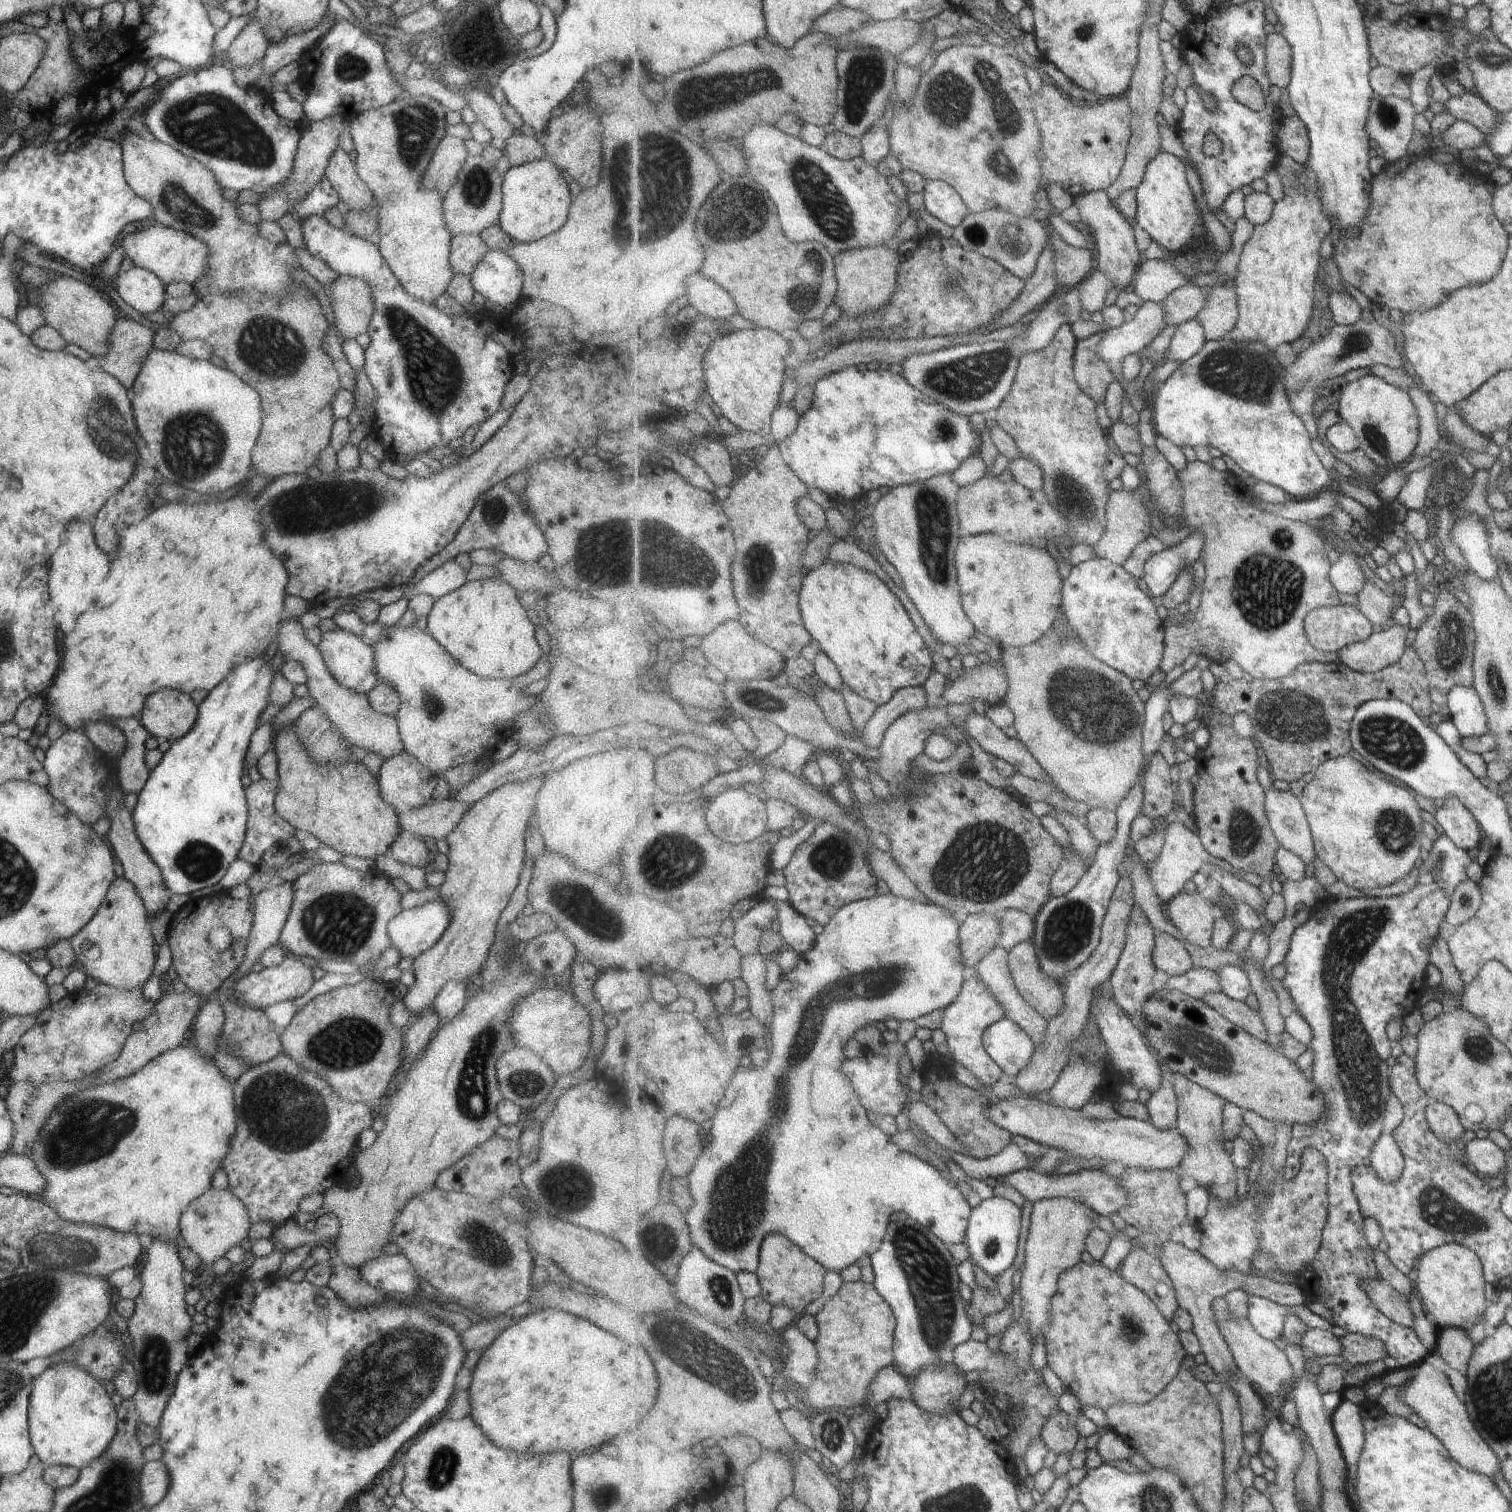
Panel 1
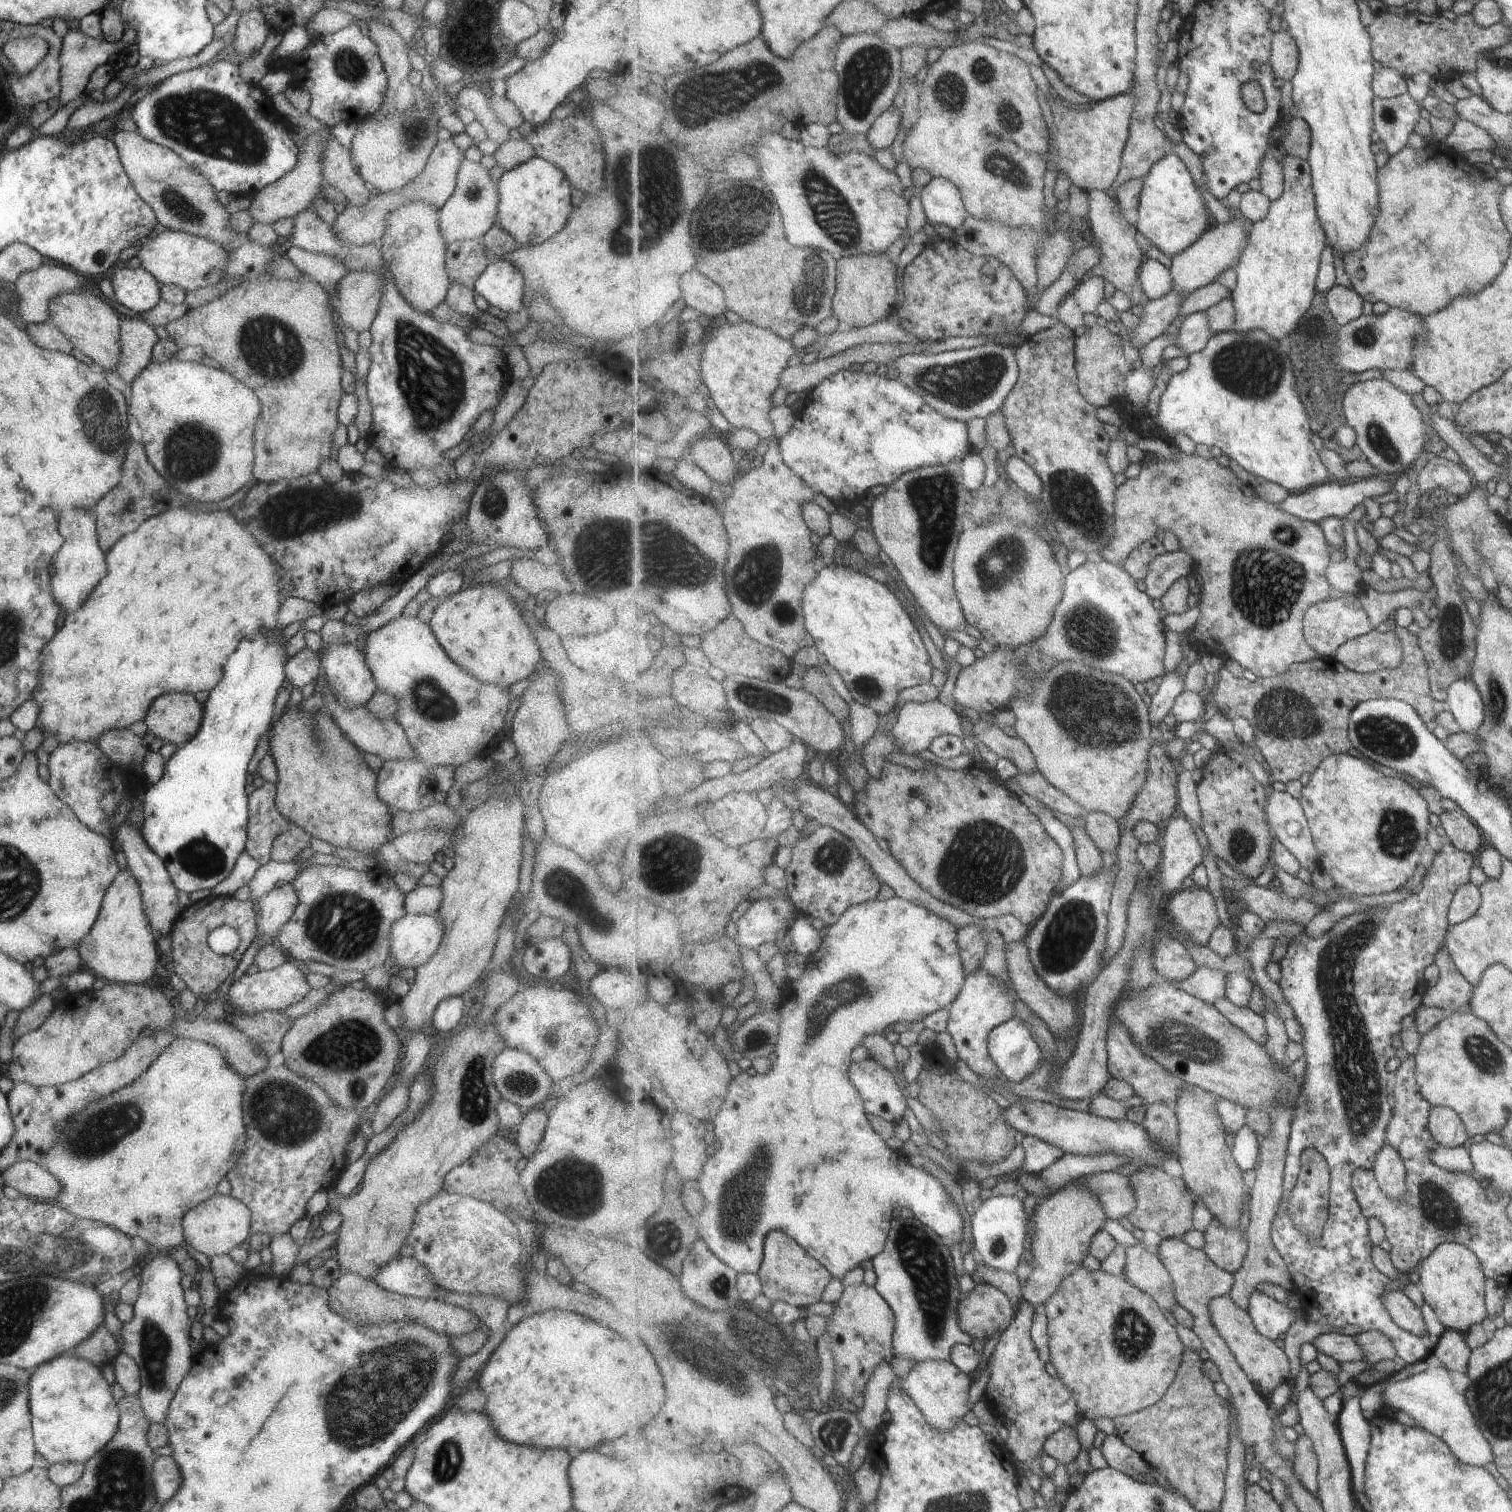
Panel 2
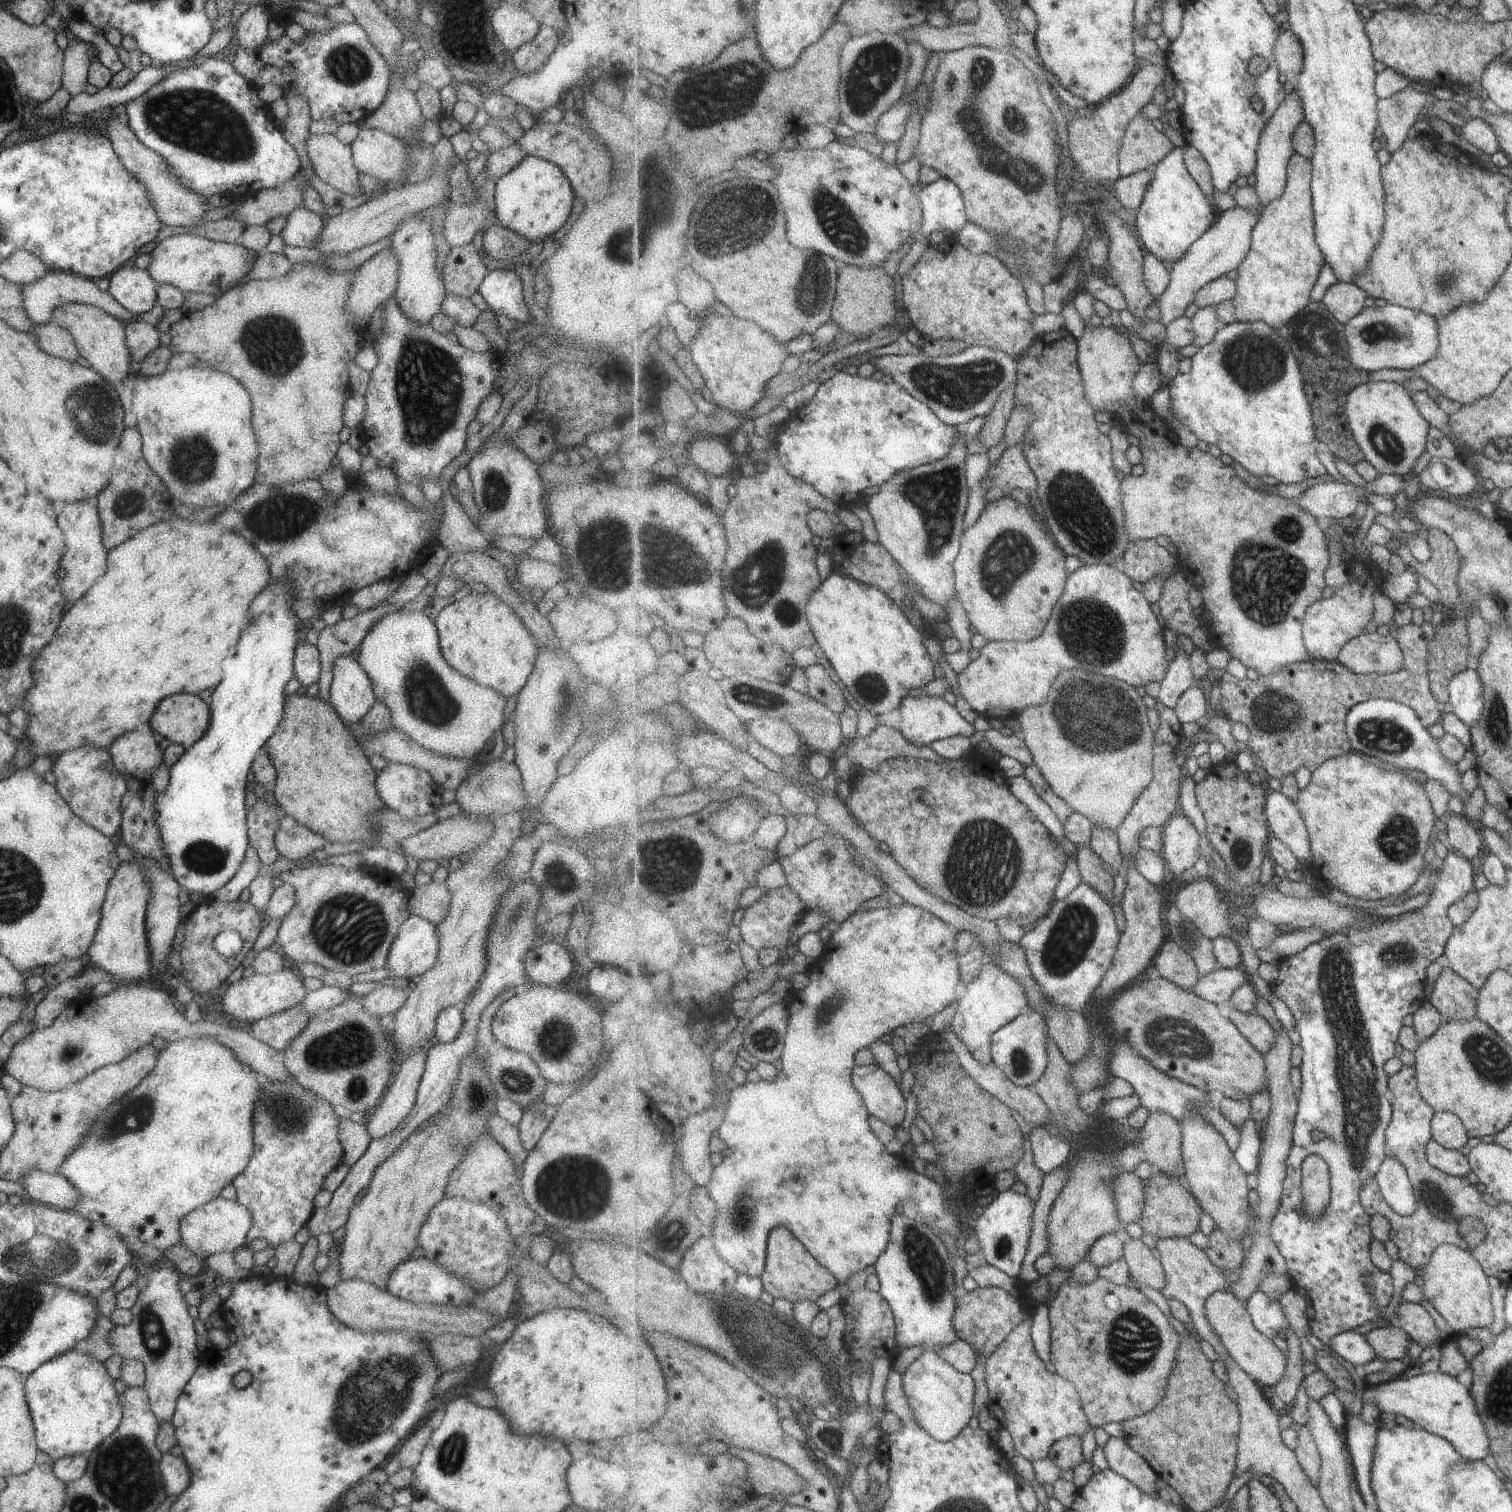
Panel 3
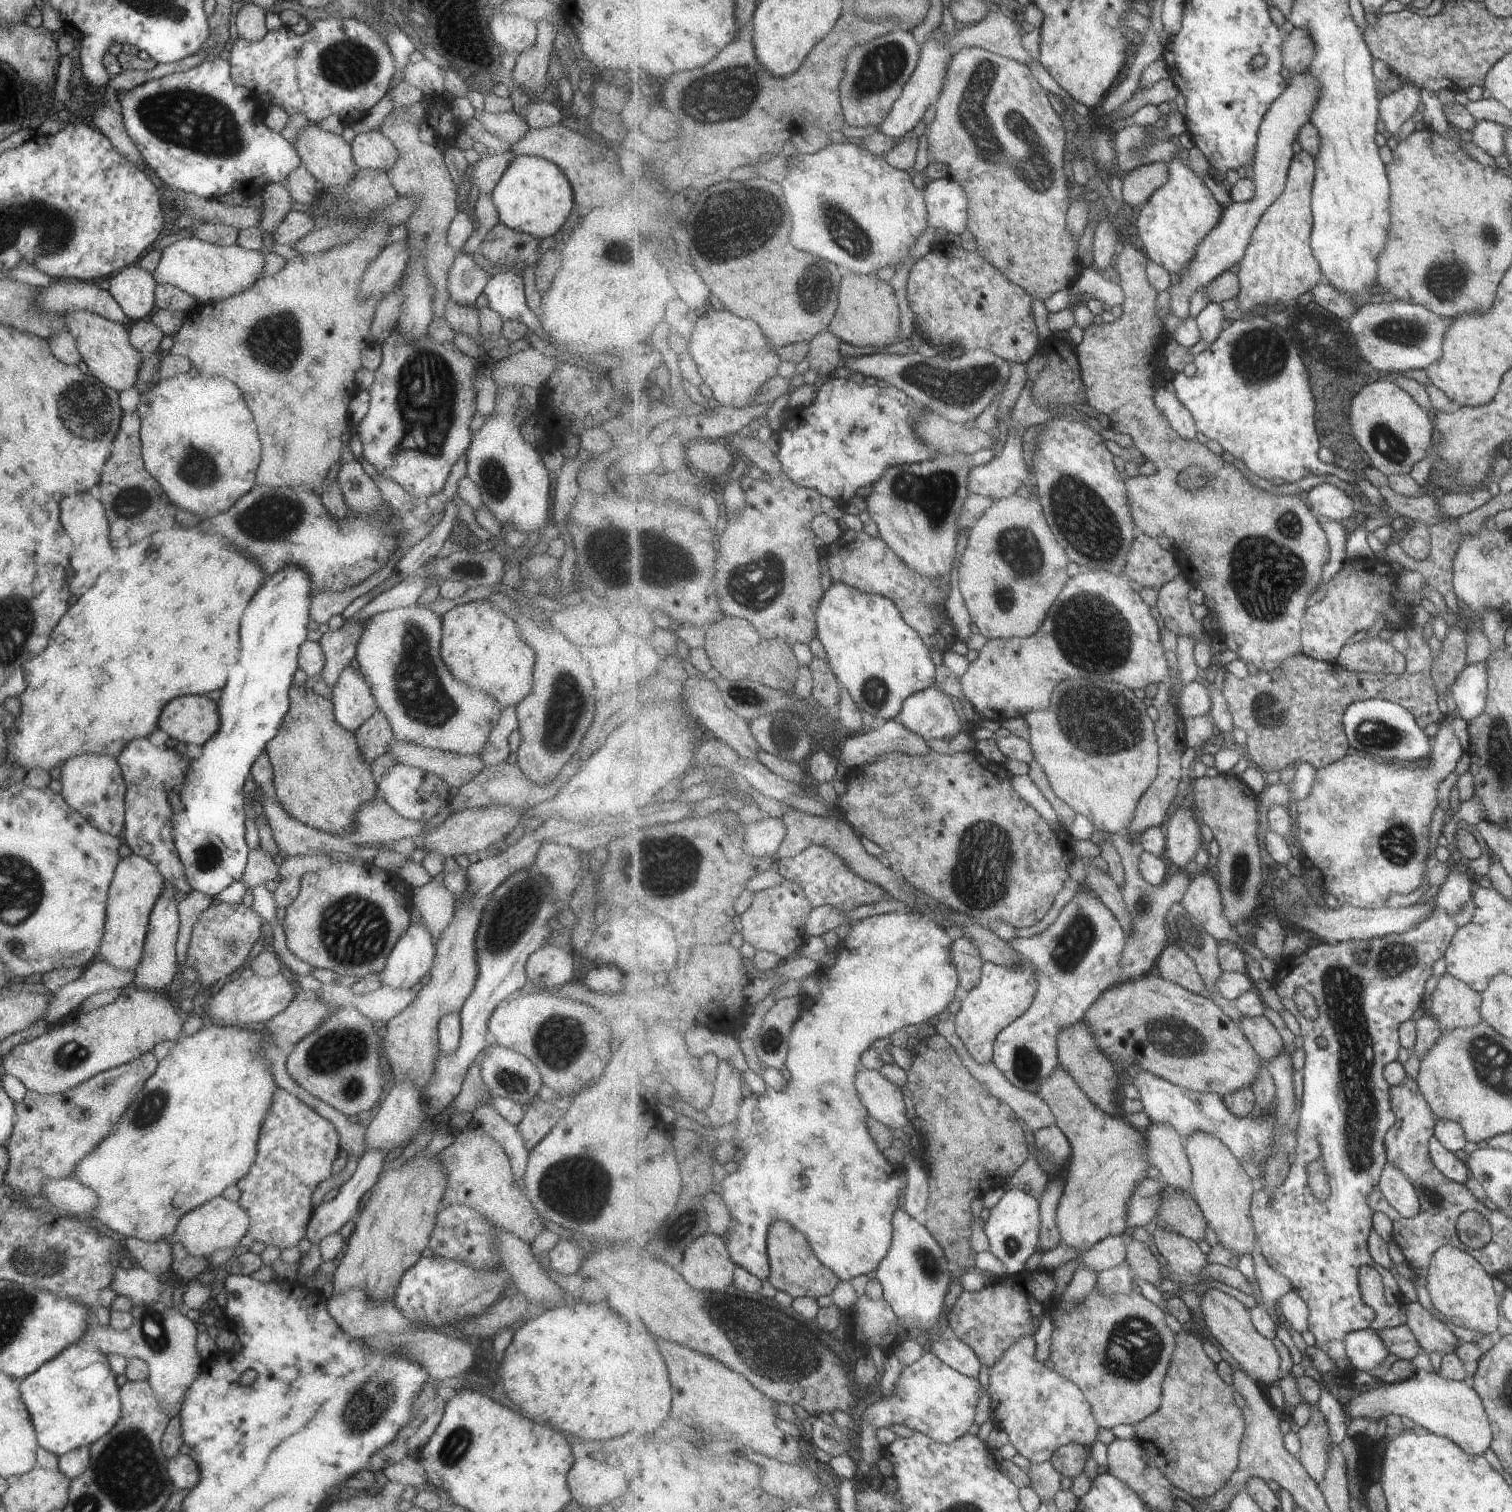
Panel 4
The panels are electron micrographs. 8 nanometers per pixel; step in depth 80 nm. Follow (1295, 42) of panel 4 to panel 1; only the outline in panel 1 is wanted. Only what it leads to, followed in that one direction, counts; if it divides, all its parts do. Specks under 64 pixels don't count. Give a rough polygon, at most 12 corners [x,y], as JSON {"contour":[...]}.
{"contour":[[1280,33],[1268,35],[1268,75],[1287,88],[1292,46]]}

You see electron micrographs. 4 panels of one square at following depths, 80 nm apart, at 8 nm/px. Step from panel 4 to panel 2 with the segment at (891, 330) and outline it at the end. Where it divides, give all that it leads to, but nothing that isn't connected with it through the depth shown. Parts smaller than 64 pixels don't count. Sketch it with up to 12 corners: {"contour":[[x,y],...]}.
{"contour":[[887,254],[837,260],[844,328],[885,320],[899,301]]}

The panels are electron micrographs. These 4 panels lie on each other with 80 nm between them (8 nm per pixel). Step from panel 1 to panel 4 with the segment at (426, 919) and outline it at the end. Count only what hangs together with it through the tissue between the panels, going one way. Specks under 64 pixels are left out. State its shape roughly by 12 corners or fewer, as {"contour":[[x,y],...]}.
{"contour":[[410,923],[379,973],[381,986],[418,987],[430,972],[434,943]]}

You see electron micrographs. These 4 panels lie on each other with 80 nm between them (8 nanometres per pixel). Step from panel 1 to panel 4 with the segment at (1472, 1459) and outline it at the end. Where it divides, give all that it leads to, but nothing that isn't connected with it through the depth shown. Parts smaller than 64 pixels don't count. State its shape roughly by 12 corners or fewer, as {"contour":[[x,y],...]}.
{"contour":[[1437,1373],[1367,1387],[1351,1419],[1407,1416],[1482,1455],[1492,1434],[1475,1391]]}

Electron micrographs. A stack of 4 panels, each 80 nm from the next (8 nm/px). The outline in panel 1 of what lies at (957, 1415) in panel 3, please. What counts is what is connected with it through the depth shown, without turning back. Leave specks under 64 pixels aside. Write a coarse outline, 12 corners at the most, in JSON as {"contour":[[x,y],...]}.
{"contour":[[954,1366],[925,1367],[910,1380],[913,1402],[947,1415],[967,1390]]}

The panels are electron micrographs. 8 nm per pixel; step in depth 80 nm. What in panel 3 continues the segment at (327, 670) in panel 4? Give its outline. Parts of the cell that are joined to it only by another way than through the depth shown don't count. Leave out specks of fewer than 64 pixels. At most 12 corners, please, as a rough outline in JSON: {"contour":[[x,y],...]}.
{"contour":[[379,605],[350,619],[325,625],[315,646],[320,656],[316,681],[322,699],[332,666],[358,646],[369,627],[399,607]]}

